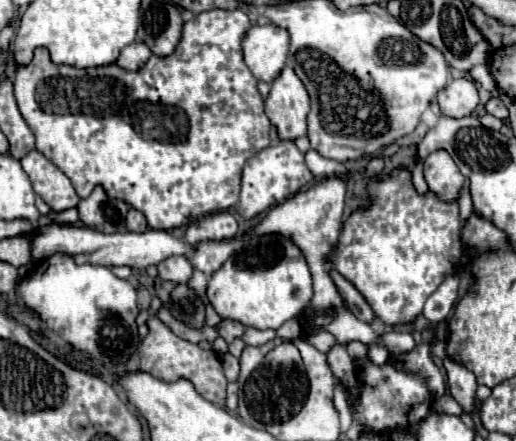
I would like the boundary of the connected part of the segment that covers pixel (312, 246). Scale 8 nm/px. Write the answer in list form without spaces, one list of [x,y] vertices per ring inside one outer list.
[[[332,176],[332,178],[324,178],[320,184],[314,184],[312,188],[298,192],[296,196],[288,198],[284,204],[278,204],[276,208],[272,208],[268,212],[268,216],[254,228],[256,234],[282,234],[288,236],[290,240],[294,240],[294,244],[302,250],[302,254],[308,260],[310,272],[312,272],[312,280],[314,280],[314,298],[312,298],[312,306],[308,310],[308,316],[322,316],[322,314],[332,314],[332,322],[328,322],[322,330],[334,334],[334,338],[340,344],[346,344],[350,340],[360,340],[362,344],[366,344],[368,348],[374,344],[380,344],[378,340],[378,332],[366,324],[360,322],[344,304],[344,300],[340,298],[332,278],[330,278],[330,256],[332,256],[332,246],[338,242],[338,234],[340,234],[340,224],[342,224],[342,212],[344,212],[344,198],[346,198],[346,180],[340,176]]]

